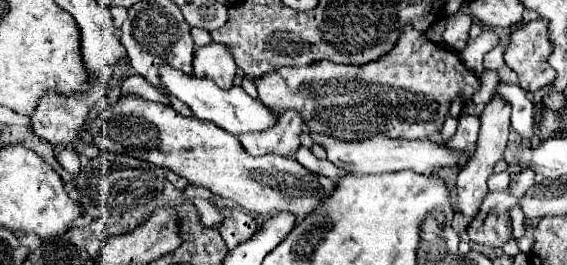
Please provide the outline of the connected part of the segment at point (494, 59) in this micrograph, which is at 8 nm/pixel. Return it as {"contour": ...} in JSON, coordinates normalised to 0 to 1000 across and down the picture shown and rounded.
{"contour":[[[912,98],[878,109],[878,117],[885,117],[884,143],[880,166],[854,211],[852,245],[855,260],[880,268],[891,245],[887,211],[898,158],[899,117],[905,121],[910,109]]]}

